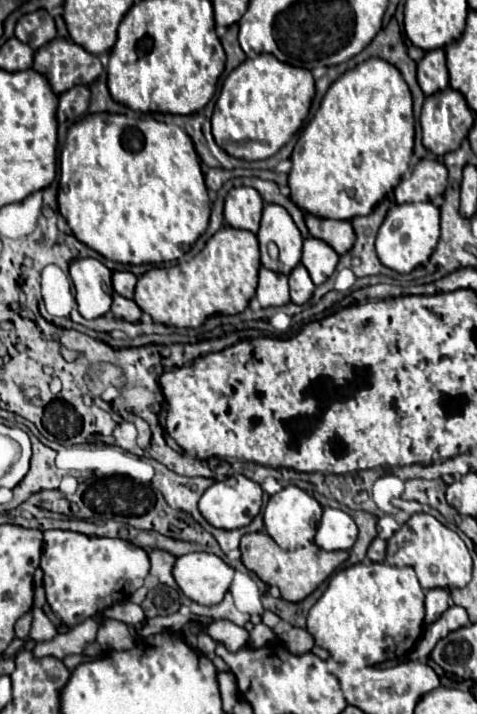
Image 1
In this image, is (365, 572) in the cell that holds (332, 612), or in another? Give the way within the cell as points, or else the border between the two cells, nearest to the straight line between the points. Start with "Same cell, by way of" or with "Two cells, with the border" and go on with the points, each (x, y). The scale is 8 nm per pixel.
Same cell, by way of (354, 575)

